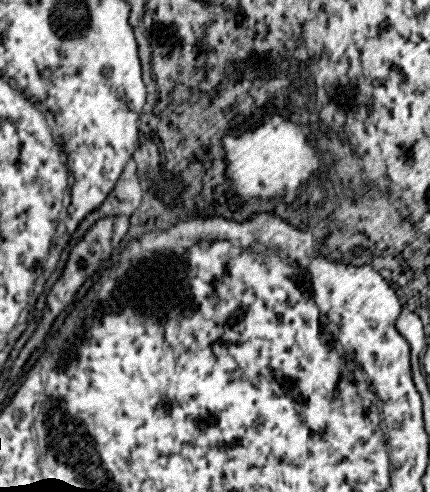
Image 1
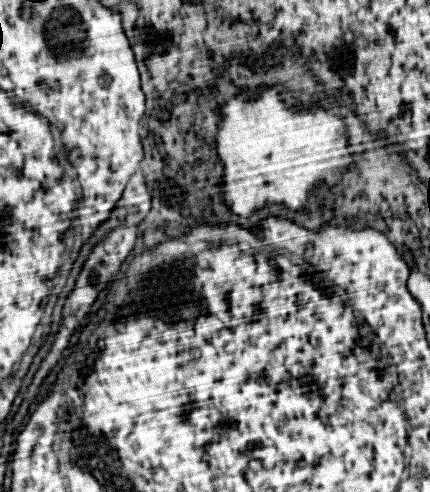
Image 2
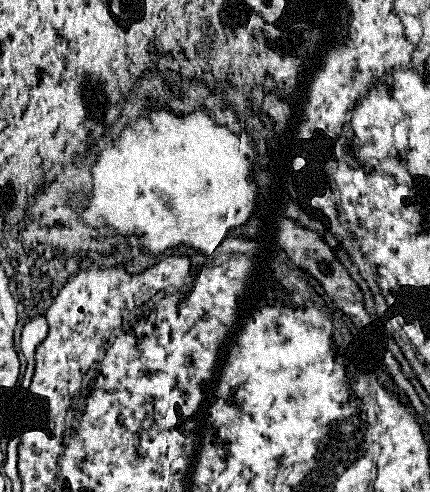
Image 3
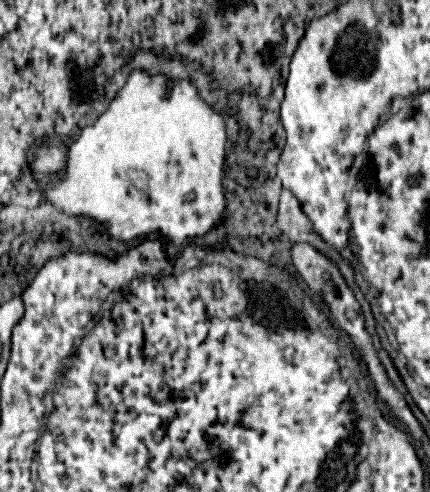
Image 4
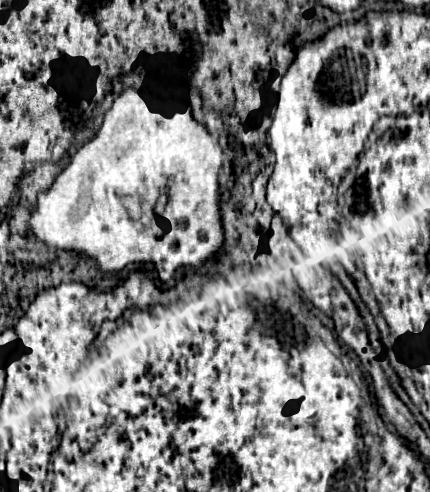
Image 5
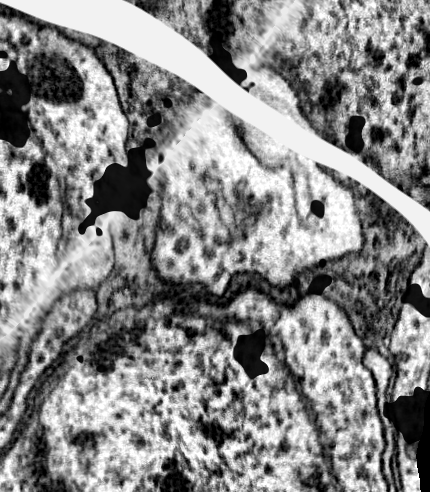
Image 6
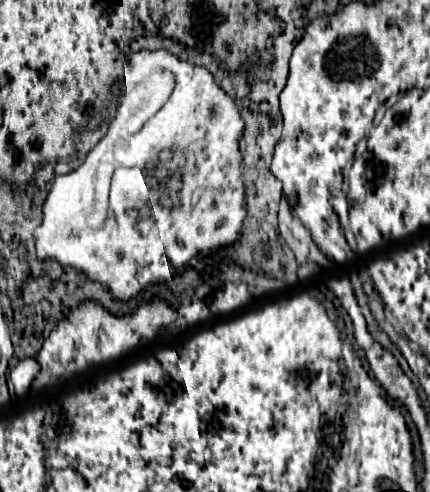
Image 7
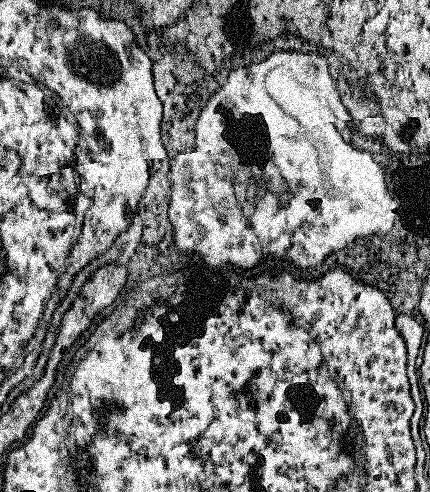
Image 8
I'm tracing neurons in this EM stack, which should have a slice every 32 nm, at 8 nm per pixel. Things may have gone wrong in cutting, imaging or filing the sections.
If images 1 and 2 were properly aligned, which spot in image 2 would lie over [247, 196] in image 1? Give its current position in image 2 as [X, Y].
[252, 197]

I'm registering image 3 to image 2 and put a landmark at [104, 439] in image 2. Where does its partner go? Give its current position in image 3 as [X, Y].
[332, 428]

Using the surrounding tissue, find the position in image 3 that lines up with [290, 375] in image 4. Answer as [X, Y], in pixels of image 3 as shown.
[278, 354]

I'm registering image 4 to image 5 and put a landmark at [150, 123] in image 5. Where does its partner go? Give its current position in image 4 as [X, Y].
[160, 97]

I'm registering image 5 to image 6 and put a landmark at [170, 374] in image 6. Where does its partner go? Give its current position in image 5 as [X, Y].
[225, 356]

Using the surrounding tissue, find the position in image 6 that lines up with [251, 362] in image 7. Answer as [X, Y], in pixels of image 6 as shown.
[137, 424]

